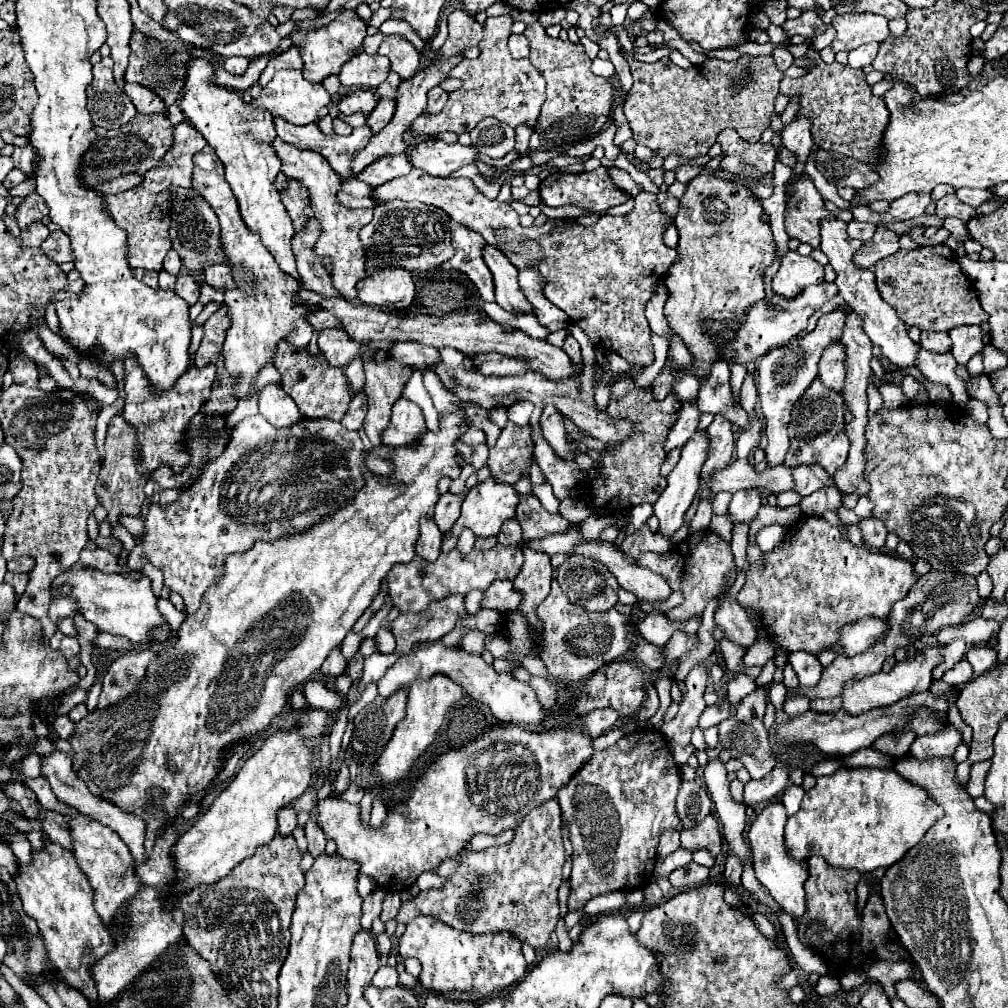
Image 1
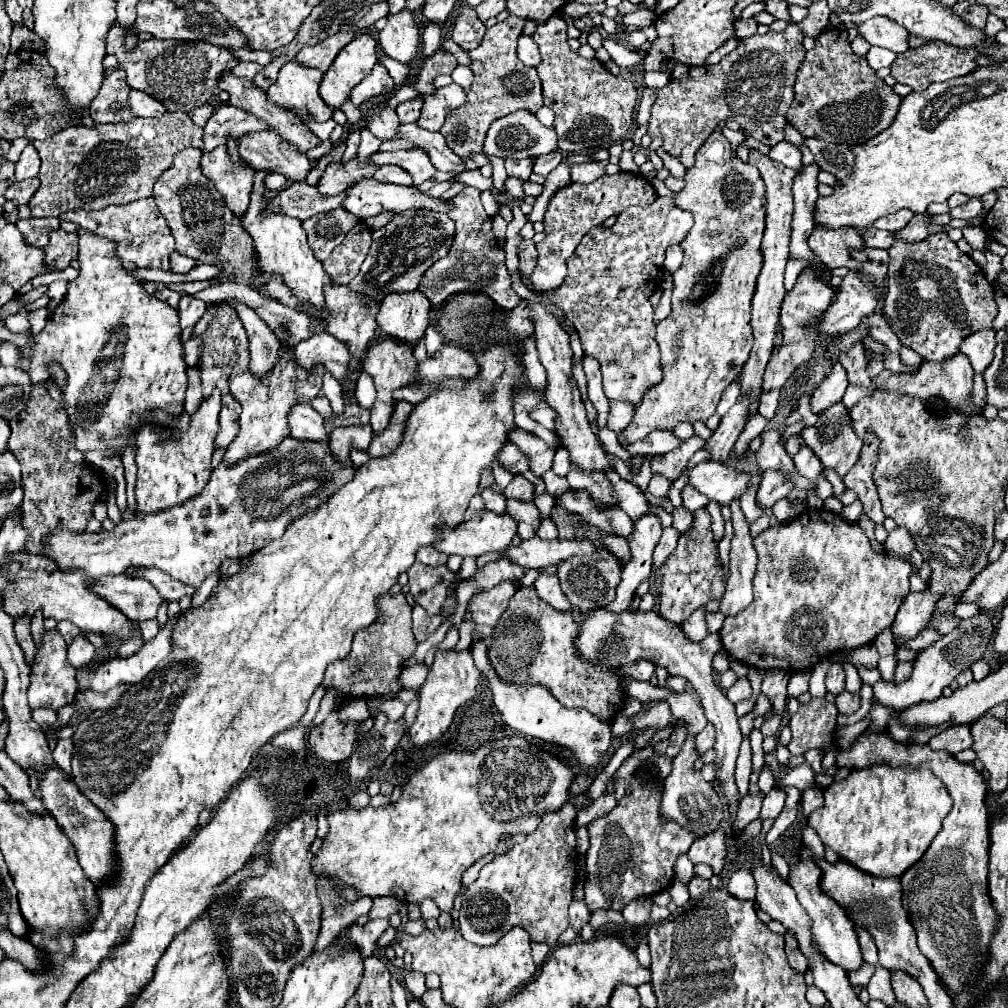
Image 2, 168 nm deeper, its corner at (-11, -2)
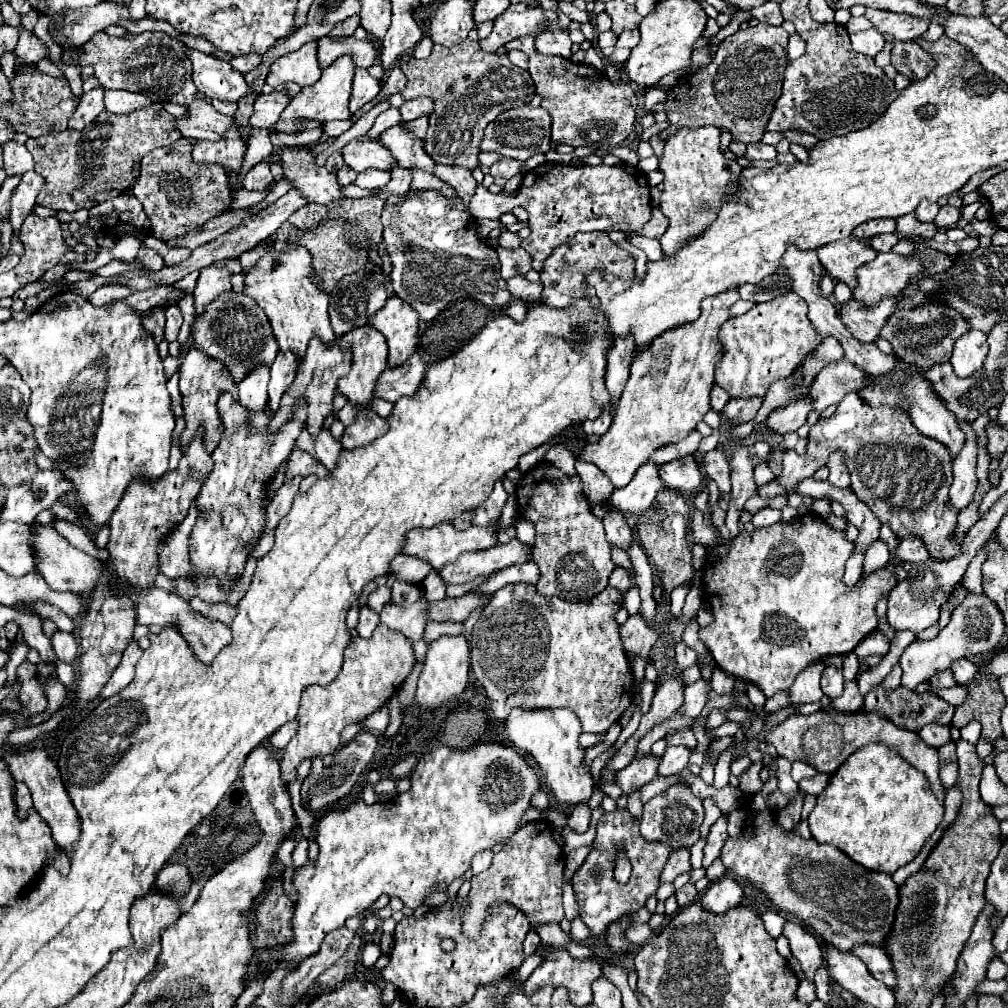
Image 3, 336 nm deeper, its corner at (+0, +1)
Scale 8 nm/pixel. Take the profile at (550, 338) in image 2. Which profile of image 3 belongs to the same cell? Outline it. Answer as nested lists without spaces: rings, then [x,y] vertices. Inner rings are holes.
[[[576,461],[576,473],[584,485],[584,493],[590,503],[600,505],[612,495],[612,491],[614,491],[612,481],[608,481],[608,477],[604,477],[604,473],[600,473],[600,469],[596,469],[596,465]]]

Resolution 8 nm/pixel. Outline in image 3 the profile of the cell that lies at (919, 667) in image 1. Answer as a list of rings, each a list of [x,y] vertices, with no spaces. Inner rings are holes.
[[[970,593],[968,599],[954,609],[950,623],[940,631],[936,639],[930,641],[914,641],[910,643],[902,653],[902,687],[916,689],[916,685],[928,681],[932,673],[940,673],[944,669],[950,669],[950,665],[956,659],[972,657],[986,653],[994,649],[1004,633],[1004,619],[1002,613],[996,609],[996,605],[986,595],[974,595]]]

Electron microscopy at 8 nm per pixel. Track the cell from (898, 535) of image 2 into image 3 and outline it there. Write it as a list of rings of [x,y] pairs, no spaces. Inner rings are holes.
[[[916,537],[900,539],[894,555],[900,561],[926,561],[930,557],[928,551],[924,549],[924,543],[920,539],[916,539]]]

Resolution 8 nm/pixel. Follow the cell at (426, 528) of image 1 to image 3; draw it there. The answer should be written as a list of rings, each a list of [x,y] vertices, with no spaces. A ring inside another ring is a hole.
[[[398,553],[392,559],[390,571],[406,583],[420,583],[432,571],[432,565],[428,565],[428,561],[420,561],[420,557],[408,557],[406,553]]]

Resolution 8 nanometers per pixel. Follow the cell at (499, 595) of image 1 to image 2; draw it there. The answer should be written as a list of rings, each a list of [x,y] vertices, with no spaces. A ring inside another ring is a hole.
[[[503,582],[503,584],[497,584],[495,588],[491,588],[491,590],[483,590],[483,592],[475,594],[469,600],[469,606],[467,606],[471,620],[475,624],[495,626],[515,592],[517,592],[517,584]]]

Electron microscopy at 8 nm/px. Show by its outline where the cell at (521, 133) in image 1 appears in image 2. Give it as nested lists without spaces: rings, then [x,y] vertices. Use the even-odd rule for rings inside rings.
[[[525,158],[525,160],[505,160],[505,168],[507,168],[507,174],[509,176],[515,176],[515,178],[521,178],[521,180],[529,180],[531,172],[533,172],[533,162],[531,158]]]

